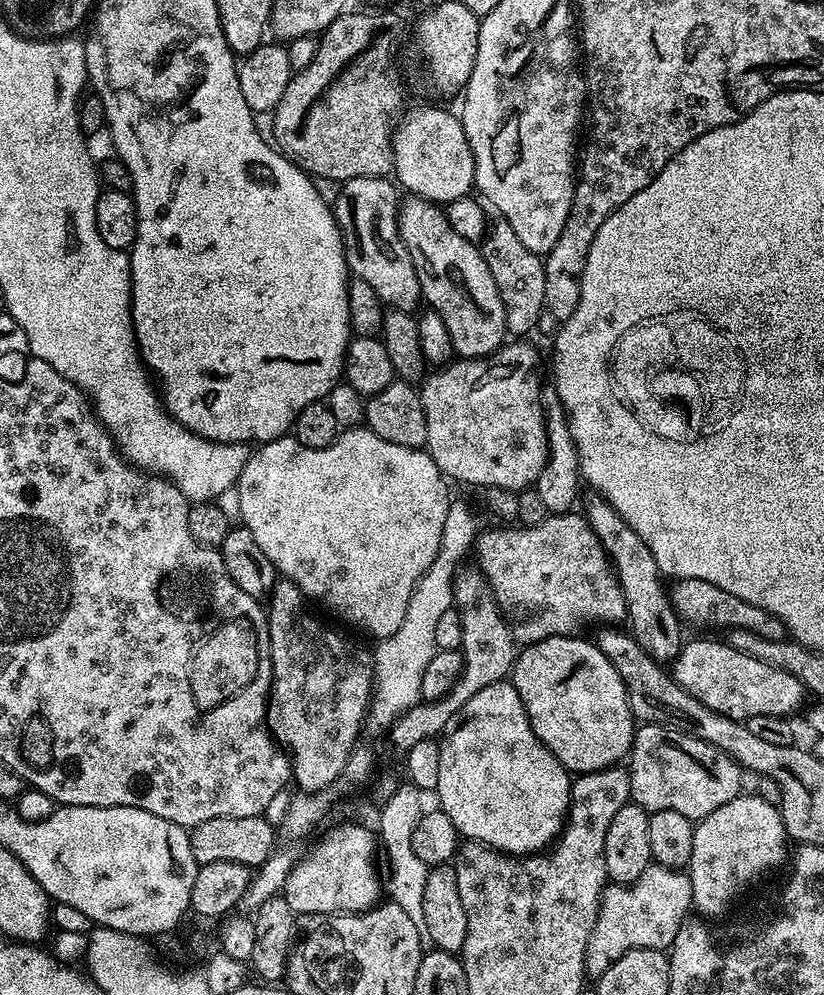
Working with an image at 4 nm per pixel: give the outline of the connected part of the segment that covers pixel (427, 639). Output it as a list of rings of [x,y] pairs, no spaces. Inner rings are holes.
[[[453,499],[446,510],[446,526],[442,526],[442,542],[438,546],[438,554],[434,562],[422,574],[422,578],[414,586],[414,594],[410,594],[410,606],[406,606],[406,615],[402,618],[402,626],[394,630],[384,640],[379,641],[372,652],[372,702],[368,706],[366,717],[369,725],[387,730],[404,712],[421,703],[422,677],[426,675],[426,666],[430,666],[430,658],[438,651],[434,642],[437,623],[442,613],[454,607],[452,599],[452,583],[456,578],[460,559],[469,555],[478,535],[476,516],[463,504]]]

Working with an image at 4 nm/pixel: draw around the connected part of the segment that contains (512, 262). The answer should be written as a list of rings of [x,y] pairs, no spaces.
[[[502,218],[487,229],[482,241],[482,251],[486,266],[490,266],[490,274],[494,274],[494,286],[498,286],[498,294],[502,298],[502,306],[506,314],[506,326],[513,337],[524,338],[528,331],[545,315],[544,299],[546,298],[546,274],[544,261],[534,255],[514,234],[514,226],[510,226]]]

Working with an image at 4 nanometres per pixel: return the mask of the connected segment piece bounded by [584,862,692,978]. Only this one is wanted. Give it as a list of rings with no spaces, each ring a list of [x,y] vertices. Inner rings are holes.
[[[653,862],[632,884],[609,883],[600,895],[600,909],[588,938],[585,973],[598,978],[622,954],[635,948],[671,949],[691,908],[690,878],[684,870],[663,868]]]

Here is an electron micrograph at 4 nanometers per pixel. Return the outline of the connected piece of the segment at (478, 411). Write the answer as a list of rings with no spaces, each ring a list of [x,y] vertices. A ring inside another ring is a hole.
[[[511,342],[505,343],[500,351],[493,352],[487,358],[478,360],[467,358],[453,359],[447,364],[429,371],[422,381],[419,394],[420,401],[424,407],[424,413],[426,414],[426,430],[428,431],[426,451],[449,481],[461,480],[464,484],[480,484],[479,487],[481,489],[489,488],[490,486],[502,486],[503,488],[511,488],[513,490],[528,490],[535,485],[538,474],[542,474],[542,466],[546,466],[548,461],[548,435],[544,425],[544,404],[540,400],[542,383],[540,384],[540,376],[536,373],[536,363],[539,362],[540,356],[536,353],[534,345],[524,344],[528,342],[512,343],[516,344],[511,344]]]

